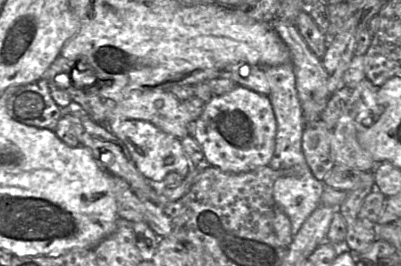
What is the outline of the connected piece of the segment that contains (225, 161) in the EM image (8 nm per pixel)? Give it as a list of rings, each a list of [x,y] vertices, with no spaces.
[[[237,85],[230,92],[213,96],[209,102],[205,103],[192,137],[201,146],[207,164],[223,172],[238,174],[269,165],[275,150],[275,136],[276,118],[268,96]]]

